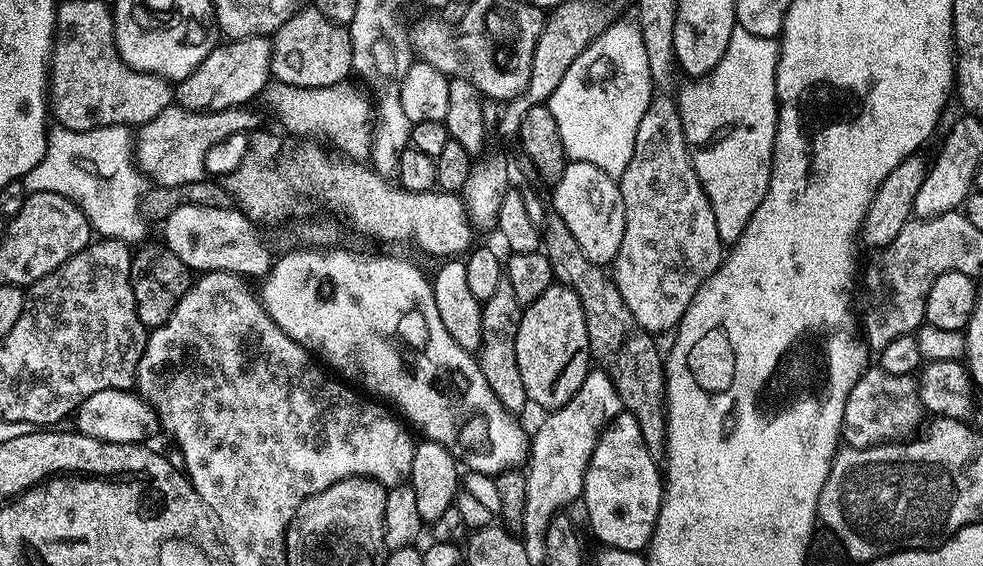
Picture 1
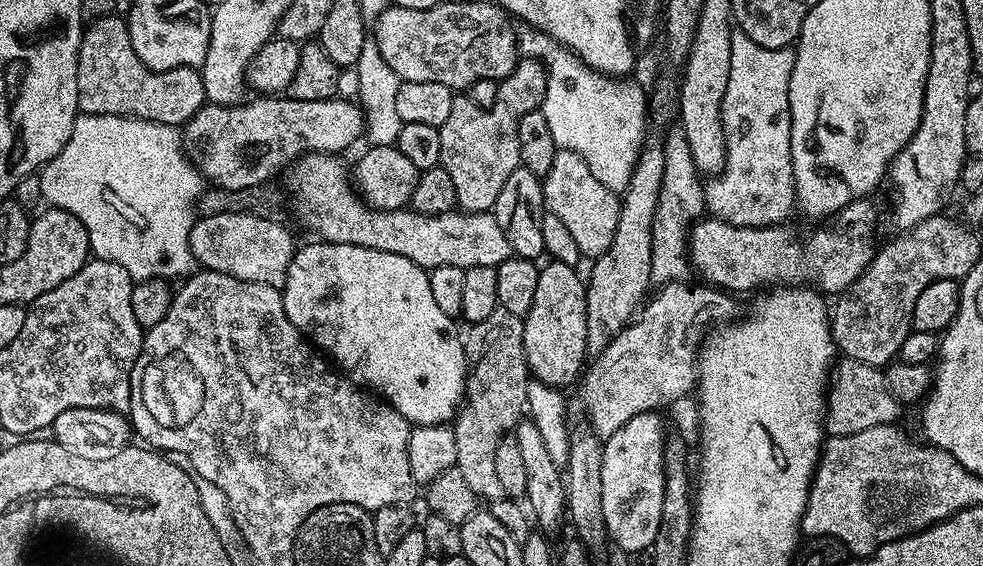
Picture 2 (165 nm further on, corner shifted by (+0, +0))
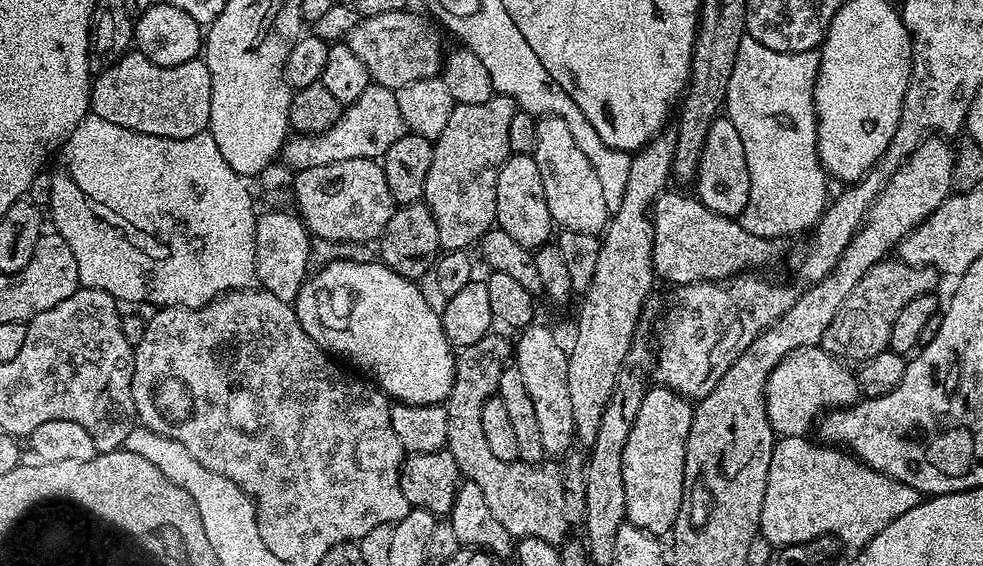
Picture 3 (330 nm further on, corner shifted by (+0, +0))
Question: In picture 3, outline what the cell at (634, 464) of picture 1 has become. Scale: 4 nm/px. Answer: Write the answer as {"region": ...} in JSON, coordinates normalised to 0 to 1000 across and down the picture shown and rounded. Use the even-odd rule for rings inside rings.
{"region":[[[674,682],[666,684],[660,684],[656,691],[653,717],[649,717],[649,739],[645,739],[645,753],[641,760],[641,770],[637,774],[636,793],[633,795],[633,859],[637,862],[638,924],[649,929],[668,951],[675,951],[683,942],[690,901],[694,894],[698,781],[706,721],[697,701],[686,689]]]}

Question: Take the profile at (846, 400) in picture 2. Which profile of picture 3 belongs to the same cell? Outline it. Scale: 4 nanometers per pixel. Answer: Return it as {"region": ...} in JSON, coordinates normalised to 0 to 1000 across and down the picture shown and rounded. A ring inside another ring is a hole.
{"region":[[[837,611],[813,615],[796,633],[782,661],[777,684],[779,731],[790,772],[816,770],[831,739],[843,724],[864,721],[876,705],[875,675],[858,634],[846,629]]]}

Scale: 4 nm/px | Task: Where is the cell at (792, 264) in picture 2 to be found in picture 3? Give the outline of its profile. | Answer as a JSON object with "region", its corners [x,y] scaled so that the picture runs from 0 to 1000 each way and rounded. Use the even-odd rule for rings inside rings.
{"region":[[[677,336],[667,348],[661,376],[663,385],[663,479],[668,489],[681,495],[684,502],[695,505],[710,502],[713,495],[740,498],[747,488],[762,477],[777,477],[781,465],[792,449],[792,429],[763,413],[752,387],[723,375],[707,345],[695,346],[692,339]]]}

